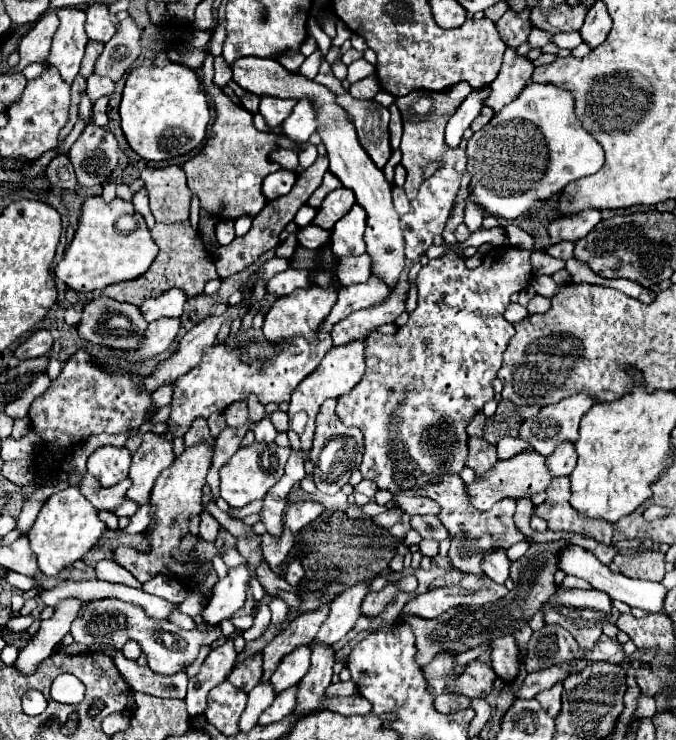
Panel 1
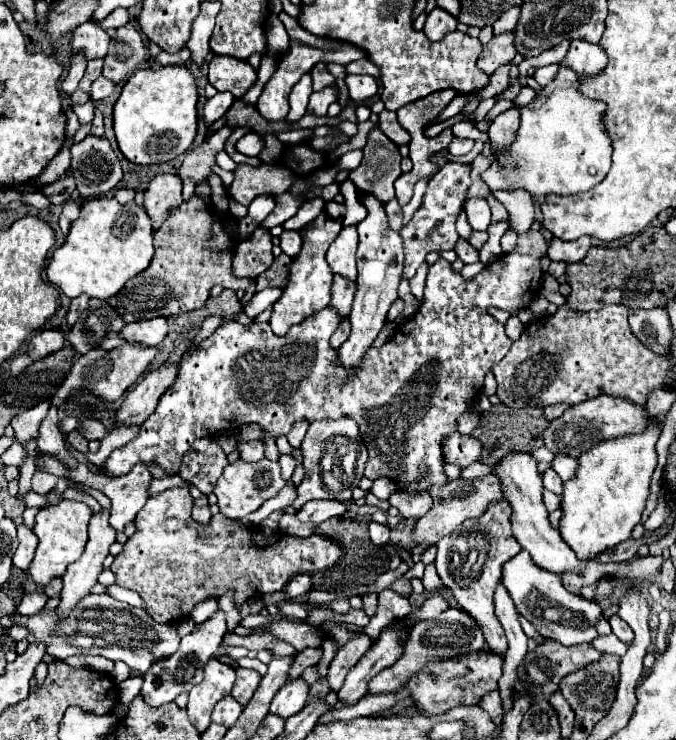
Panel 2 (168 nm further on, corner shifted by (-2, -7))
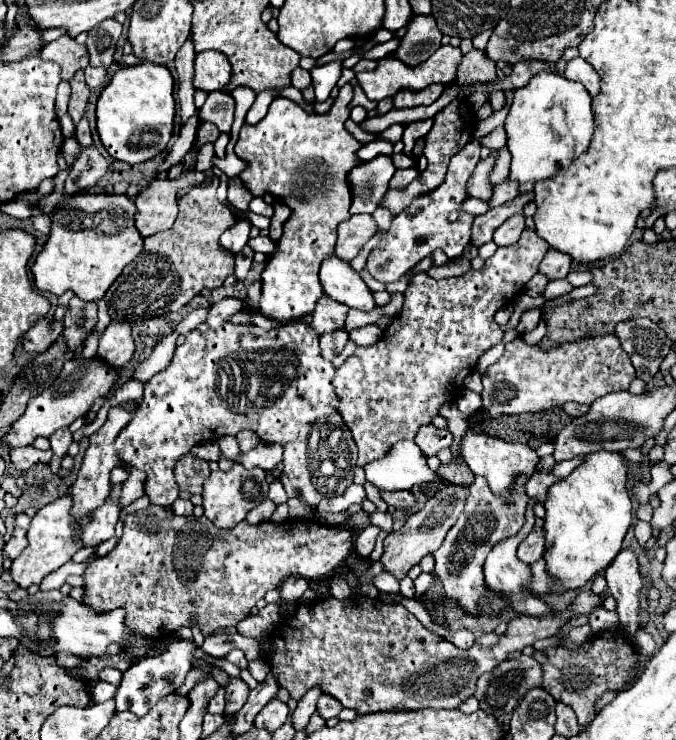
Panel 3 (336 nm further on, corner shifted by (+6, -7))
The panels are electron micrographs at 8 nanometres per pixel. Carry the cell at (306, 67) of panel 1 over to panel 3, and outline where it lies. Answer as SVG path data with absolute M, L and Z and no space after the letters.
M344 84L332 104L332 108L326 114L308 114L302 106L288 98L276 98L270 104L270 110L266 118L262 118L258 124L250 126L244 124L238 136L238 142L234 146L234 152L238 158L248 162L246 170L240 174L240 180L246 190L254 192L254 196L264 196L266 192L272 194L276 200L286 204L292 214L284 222L284 234L276 244L274 254L268 256L266 268L262 272L262 296L260 296L260 312L274 320L294 320L302 318L310 312L314 312L316 302L324 294L322 284L318 280L320 264L332 256L334 244L336 244L336 226L350 218L350 184L348 174L354 166L360 166L364 160L356 156L356 152L362 148L362 144L344 128L344 122L350 118L350 100L352 100L352 86Z

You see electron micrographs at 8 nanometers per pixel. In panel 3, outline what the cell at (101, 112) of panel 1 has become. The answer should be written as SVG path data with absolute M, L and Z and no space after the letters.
M82 118L76 126L76 140L80 144L80 148L86 148L92 144L92 136L90 136L90 126L88 126L88 120Z

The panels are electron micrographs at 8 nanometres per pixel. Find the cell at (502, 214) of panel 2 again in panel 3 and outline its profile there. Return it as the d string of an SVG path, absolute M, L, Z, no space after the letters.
M492 150L488 158L484 158L484 160L478 162L476 170L472 172L472 176L470 176L470 180L468 180L468 194L470 194L470 196L480 198L480 200L486 200L486 202L490 200L492 188L490 188L488 176L490 176L490 172L492 172L492 164L494 164L494 162L496 162L496 150Z

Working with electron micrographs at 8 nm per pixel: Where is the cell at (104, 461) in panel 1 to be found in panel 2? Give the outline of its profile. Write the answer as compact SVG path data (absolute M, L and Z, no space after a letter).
M324 308L324 312L316 312L304 320L304 324L296 324L292 332L286 336L276 336L268 322L264 324L238 324L226 322L222 324L210 338L202 340L198 348L190 354L190 358L180 362L180 372L172 388L160 398L154 414L142 424L138 438L128 442L126 446L114 450L102 466L98 466L100 474L116 478L124 476L138 462L158 462L166 472L174 474L180 468L182 456L188 452L194 440L204 436L214 436L216 432L236 430L242 424L258 422L272 436L288 434L292 422L296 422L296 404L298 404L298 420L306 418L310 422L324 418L340 418L340 398L338 390L328 392L324 388L328 372L332 372L332 364L336 364L336 352L330 346L330 336L336 332L344 318L336 312L336 308Z

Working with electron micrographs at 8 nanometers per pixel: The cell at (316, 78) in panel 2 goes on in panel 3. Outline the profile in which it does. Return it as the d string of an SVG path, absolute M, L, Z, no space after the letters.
M296 68L292 74L290 74L290 84L298 90L306 88L310 84L310 72L308 70L302 70L302 68Z

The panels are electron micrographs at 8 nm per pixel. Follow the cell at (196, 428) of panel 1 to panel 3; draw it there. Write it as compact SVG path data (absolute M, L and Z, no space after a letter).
M184 454L176 464L176 484L180 490L188 490L190 494L200 494L204 480L210 476L210 466L206 460Z

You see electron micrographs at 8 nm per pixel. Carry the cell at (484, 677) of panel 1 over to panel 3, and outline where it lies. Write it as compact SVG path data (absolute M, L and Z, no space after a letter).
M590 590L578 592L572 606L560 610L556 614L546 614L540 618L534 616L516 616L510 620L504 636L484 634L478 636L474 646L468 650L460 650L454 644L442 640L438 634L428 632L420 620L408 612L402 604L384 604L376 598L368 598L362 594L352 594L344 600L328 596L326 600L302 602L296 606L294 614L278 624L270 634L270 654L268 664L276 674L276 682L284 686L294 700L300 700L310 688L320 688L324 694L336 698L344 708L352 708L358 714L370 714L378 710L420 710L420 708L458 708L466 698L470 698L476 690L476 680L484 672L492 672L510 652L522 650L524 646L532 646L534 640L556 636L562 626L576 618L588 616L594 608L602 606L602 596Z

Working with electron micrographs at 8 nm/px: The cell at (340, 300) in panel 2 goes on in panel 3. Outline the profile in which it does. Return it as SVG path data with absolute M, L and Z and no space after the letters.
M322 296L320 304L316 304L316 310L312 312L310 328L314 328L318 336L340 330L344 326L346 314L348 308L344 308L344 304L336 304L334 300L328 300L328 296Z

